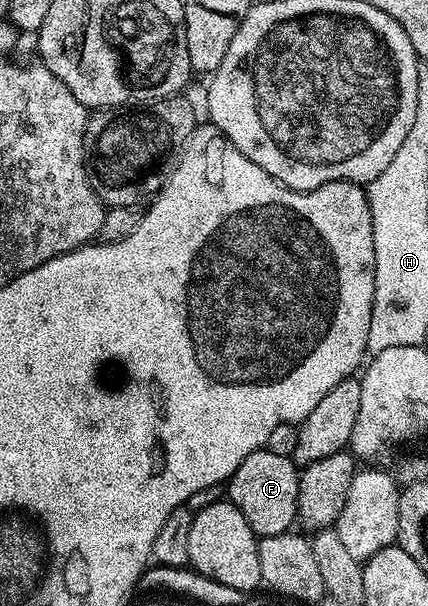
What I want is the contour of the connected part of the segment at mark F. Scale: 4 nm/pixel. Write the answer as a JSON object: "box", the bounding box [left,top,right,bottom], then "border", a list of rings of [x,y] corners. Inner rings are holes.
{"box":[226,448,300,536],"border":[[[261,448],[250,452],[250,456],[238,464],[226,483],[226,498],[236,505],[242,516],[246,516],[246,524],[250,524],[257,536],[278,536],[289,533],[297,521],[299,483],[300,470],[291,457],[278,456],[277,453]]]}

